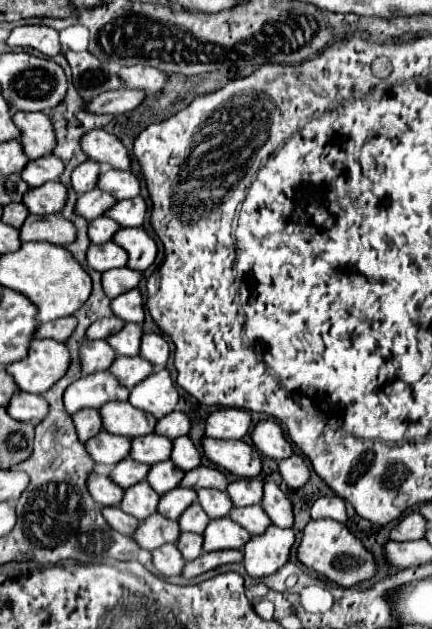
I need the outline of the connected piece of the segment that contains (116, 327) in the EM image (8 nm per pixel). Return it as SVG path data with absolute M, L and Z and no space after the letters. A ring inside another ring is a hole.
M101 318L99 322L93 322L87 330L87 338L89 340L105 340L111 334L117 334L121 328L125 326L125 322L121 322L119 318Z

